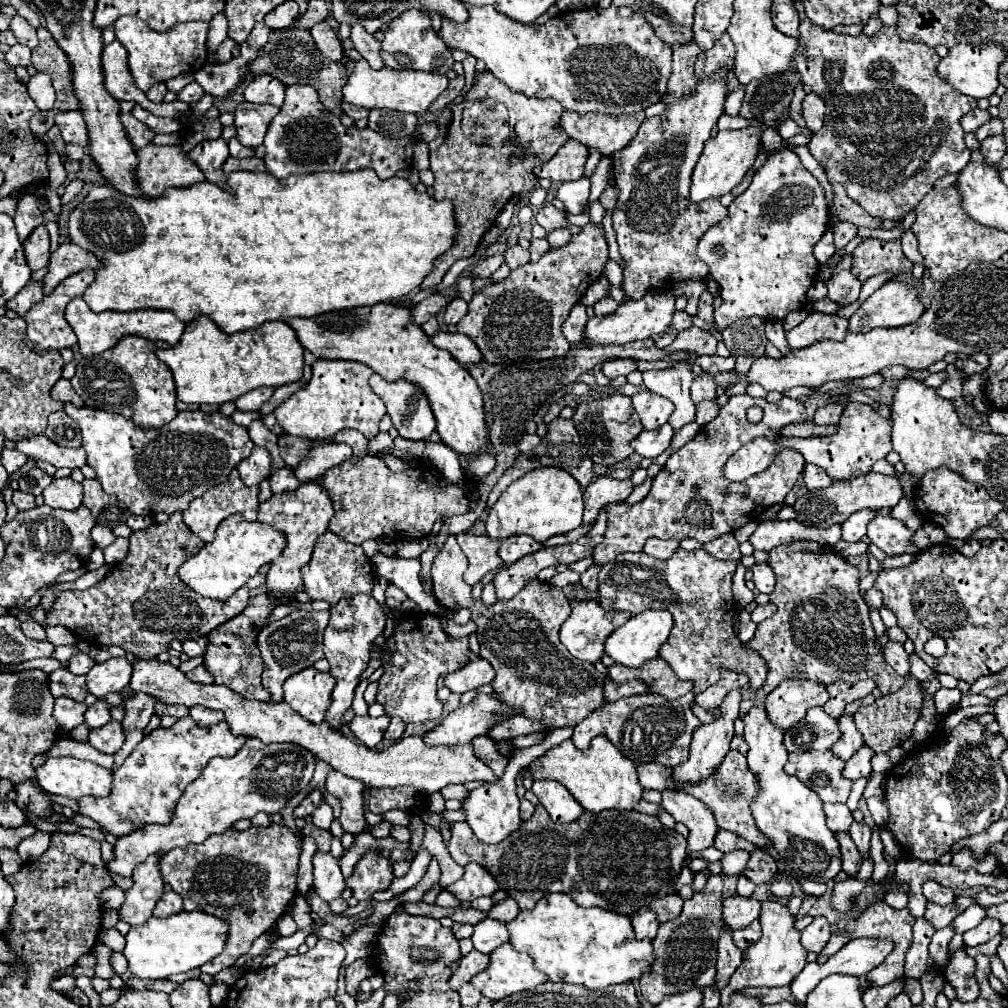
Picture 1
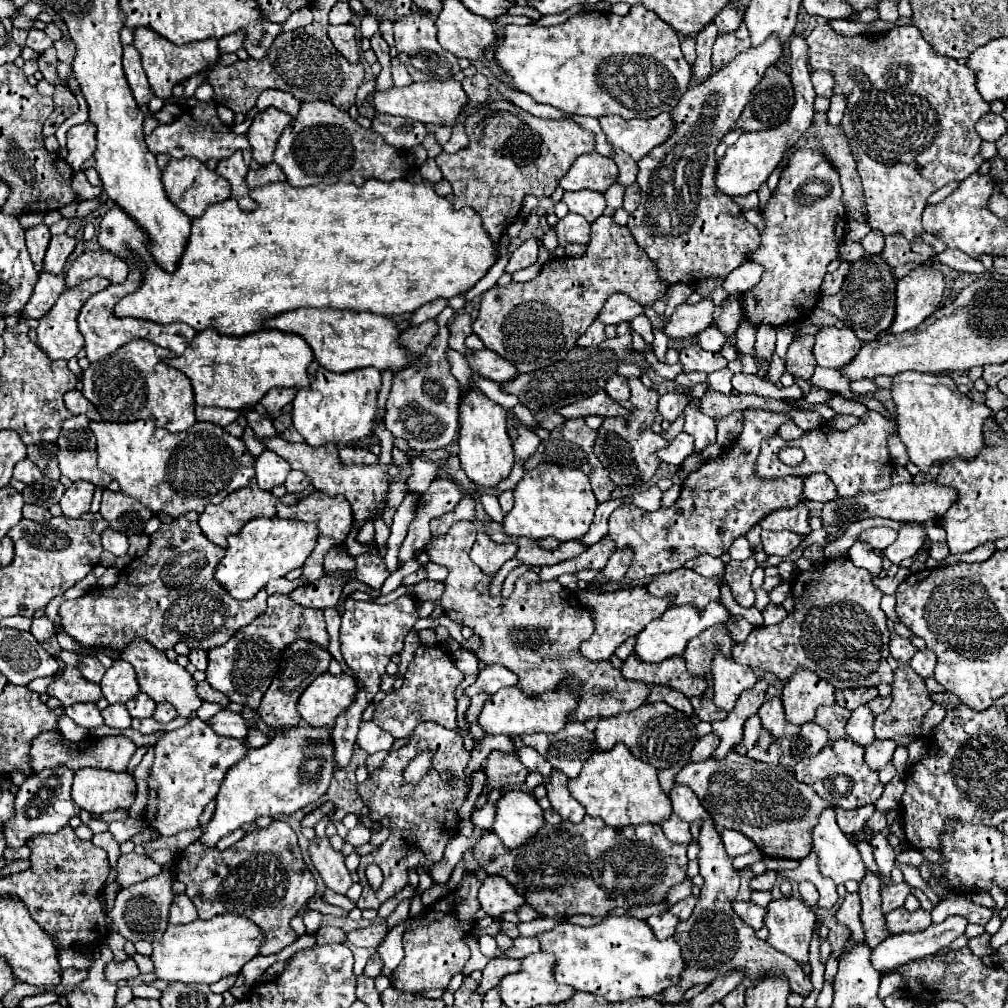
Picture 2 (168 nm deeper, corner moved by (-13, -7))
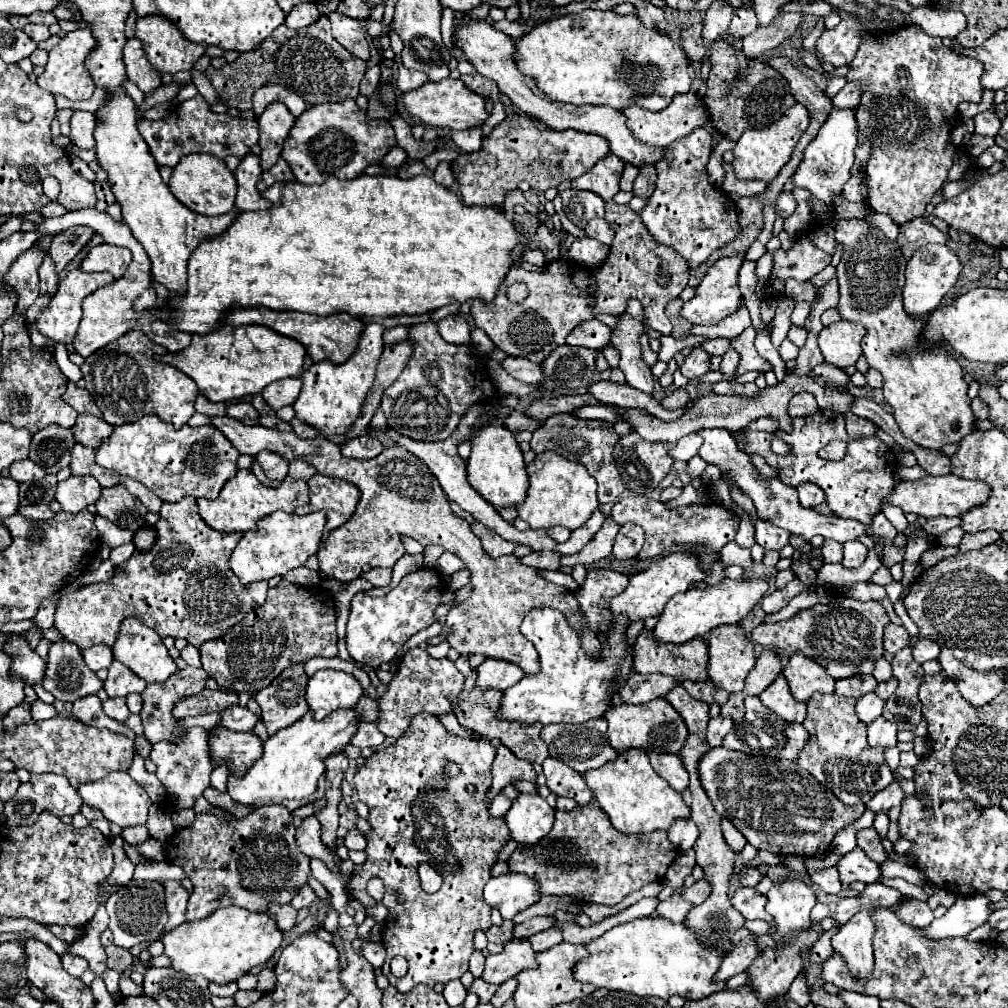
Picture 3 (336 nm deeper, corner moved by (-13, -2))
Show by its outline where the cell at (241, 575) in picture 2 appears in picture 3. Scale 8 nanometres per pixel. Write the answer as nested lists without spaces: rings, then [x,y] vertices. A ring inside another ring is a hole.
[[[274,512],[256,522],[256,528],[246,532],[234,552],[228,558],[230,570],[240,578],[244,586],[260,580],[270,580],[272,576],[284,576],[288,570],[304,566],[304,562],[318,552],[322,532],[326,524],[326,512],[314,512],[306,516]]]

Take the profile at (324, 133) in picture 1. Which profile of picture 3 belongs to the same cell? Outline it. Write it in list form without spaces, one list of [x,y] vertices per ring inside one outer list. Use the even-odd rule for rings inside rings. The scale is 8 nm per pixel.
[[[342,100],[336,104],[318,104],[306,108],[294,122],[282,150],[282,158],[288,162],[290,170],[296,176],[296,182],[300,184],[322,184],[328,176],[336,176],[338,180],[352,180],[360,176],[368,166],[378,164],[384,160],[386,152],[396,144],[394,130],[388,120],[370,120],[364,110],[356,106],[354,100]]]

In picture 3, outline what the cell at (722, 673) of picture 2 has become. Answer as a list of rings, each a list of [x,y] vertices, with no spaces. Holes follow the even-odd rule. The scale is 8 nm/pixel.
[[[740,624],[714,628],[714,632],[710,632],[708,638],[710,682],[726,690],[728,694],[740,692],[744,688],[744,678],[748,676],[750,668],[754,668],[754,644],[746,638]]]

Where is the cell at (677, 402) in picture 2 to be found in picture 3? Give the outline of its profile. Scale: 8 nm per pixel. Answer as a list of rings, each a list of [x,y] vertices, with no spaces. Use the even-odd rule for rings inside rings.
[[[678,388],[678,390],[670,392],[668,396],[664,396],[660,404],[662,404],[662,408],[666,408],[666,410],[676,410],[676,408],[686,406],[688,400],[690,400],[690,394],[688,394],[684,388]]]

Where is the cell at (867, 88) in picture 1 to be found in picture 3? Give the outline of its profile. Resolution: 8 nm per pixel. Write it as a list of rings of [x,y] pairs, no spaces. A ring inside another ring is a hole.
[[[904,26],[898,30],[862,34],[856,58],[848,68],[846,80],[858,82],[862,88],[862,100],[856,108],[858,144],[870,144],[872,150],[866,164],[866,204],[870,210],[890,216],[896,224],[904,224],[924,214],[932,194],[940,190],[948,170],[954,166],[958,146],[952,142],[950,134],[954,130],[956,118],[960,116],[958,104],[980,102],[982,64],[978,64],[974,58],[958,56],[944,46],[942,38],[928,36],[918,26]]]

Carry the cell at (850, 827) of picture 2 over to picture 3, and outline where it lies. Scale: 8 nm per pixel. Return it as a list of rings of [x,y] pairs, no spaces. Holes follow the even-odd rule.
[[[718,746],[700,758],[698,776],[706,796],[722,818],[728,818],[754,848],[780,856],[792,854],[804,858],[824,854],[834,834],[866,810],[862,802],[854,806],[842,804],[810,772],[798,770],[796,762],[764,754],[744,754]],[[808,818],[814,818],[818,826],[812,820],[808,824]]]

